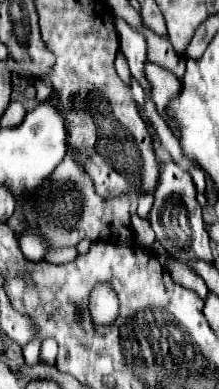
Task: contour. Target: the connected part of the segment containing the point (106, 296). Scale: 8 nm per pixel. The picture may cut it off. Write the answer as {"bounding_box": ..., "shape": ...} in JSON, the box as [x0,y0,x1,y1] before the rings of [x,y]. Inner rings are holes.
{"bounding_box":[89,282,119,326],"shape":[[[99,282],[89,292],[89,314],[93,324],[111,326],[119,316],[117,292],[107,282]]]}

